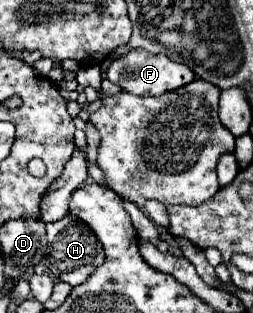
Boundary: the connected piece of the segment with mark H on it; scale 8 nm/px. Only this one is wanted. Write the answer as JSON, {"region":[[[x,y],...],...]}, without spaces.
{"region":[[[66,214],[62,220],[46,224],[46,234],[48,234],[48,248],[42,264],[46,272],[50,272],[50,276],[68,282],[70,286],[82,284],[92,274],[92,270],[104,262],[104,248],[100,246],[100,240],[92,232],[92,228],[82,220],[78,220],[74,214]]]}

